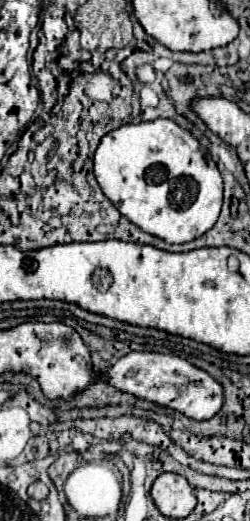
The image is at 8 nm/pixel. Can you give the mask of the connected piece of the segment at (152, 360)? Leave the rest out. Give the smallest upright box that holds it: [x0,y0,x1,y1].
[108,352,222,420]

